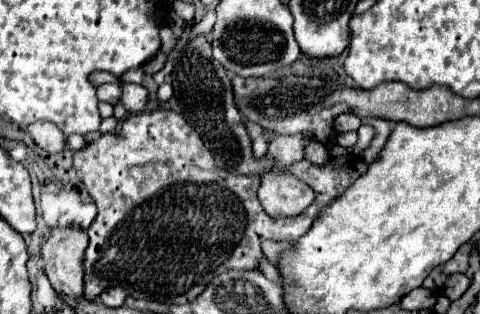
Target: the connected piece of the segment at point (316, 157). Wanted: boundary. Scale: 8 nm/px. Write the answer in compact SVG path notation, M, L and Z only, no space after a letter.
M311 142L309 148L305 150L305 158L307 158L311 164L317 164L317 166L323 166L327 160L331 160L327 148L325 148L321 142Z

